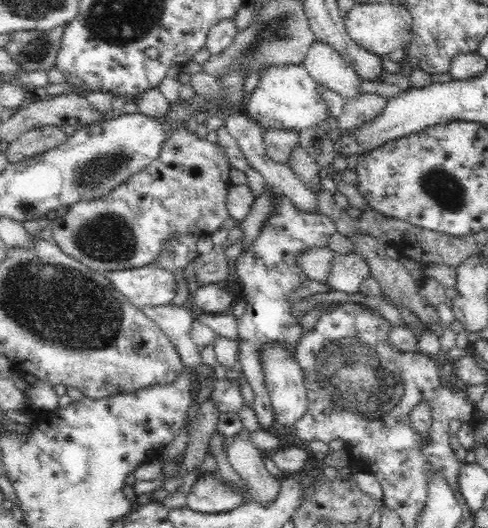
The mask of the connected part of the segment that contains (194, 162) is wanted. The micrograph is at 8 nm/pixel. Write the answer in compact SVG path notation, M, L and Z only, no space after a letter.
M181 122L181 125L177 125L173 131L170 133L170 139L163 142L159 157L149 165L147 169L143 169L141 173L129 177L127 181L118 185L109 195L101 197L101 199L95 199L95 201L81 201L81 203L75 203L72 205L64 216L56 217L52 223L52 231L55 243L61 248L64 254L69 255L69 257L75 258L80 261L83 265L90 267L98 272L120 270L125 268L133 268L144 266L155 258L158 258L160 254L161 246L163 242L170 238L171 234L175 232L199 232L202 235L210 235L216 229L223 226L223 223L229 219L229 210L227 209L227 195L230 186L230 159L227 156L227 152L223 150L223 146L219 142L212 143L207 141L204 137L200 137L196 131L189 131L189 129Z

